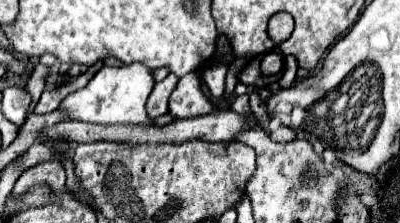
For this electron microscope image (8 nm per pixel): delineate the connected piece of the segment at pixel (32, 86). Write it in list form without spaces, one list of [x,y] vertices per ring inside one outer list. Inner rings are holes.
[[[35,64],[33,70],[29,72],[25,80],[25,90],[31,94],[31,106],[27,110],[27,116],[33,114],[43,90],[47,88],[47,78],[49,78],[49,66],[43,66],[43,64]]]

